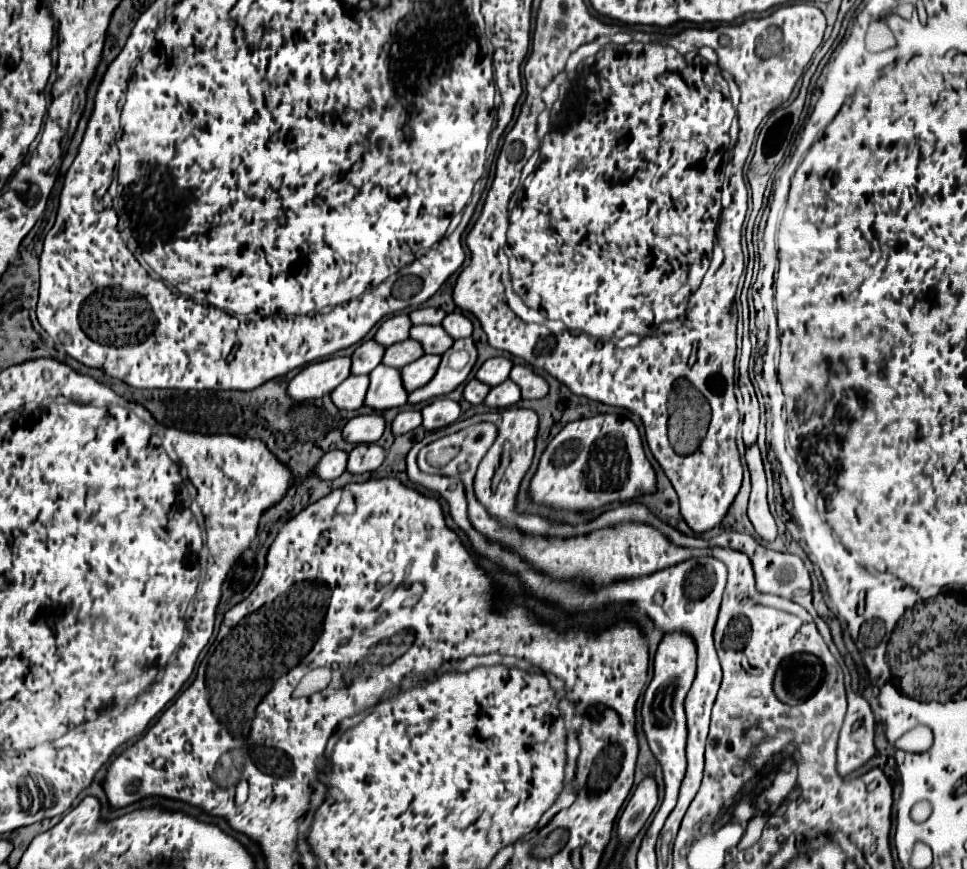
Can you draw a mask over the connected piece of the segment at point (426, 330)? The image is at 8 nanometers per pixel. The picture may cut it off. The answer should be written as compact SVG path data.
M428 324L414 326L410 338L418 340L424 346L426 354L444 354L454 344L454 340L446 334L442 326L428 326Z

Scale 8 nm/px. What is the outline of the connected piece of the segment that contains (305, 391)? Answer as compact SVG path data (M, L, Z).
M336 356L308 364L288 386L292 400L314 400L330 394L340 382L350 376L350 358Z

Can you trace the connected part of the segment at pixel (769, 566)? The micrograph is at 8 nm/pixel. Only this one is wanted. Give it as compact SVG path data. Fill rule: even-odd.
M722 532L714 538L708 540L710 546L730 546L734 550L744 550L754 566L754 576L756 576L756 586L760 592L768 592L768 594L776 594L782 598L788 598L800 606L804 606L806 610L814 610L812 606L812 582L810 582L810 574L806 564L802 562L802 558L798 558L796 554L786 554L786 552L776 552L770 550L766 546L762 546L756 538L748 536L748 534L740 534L740 532Z

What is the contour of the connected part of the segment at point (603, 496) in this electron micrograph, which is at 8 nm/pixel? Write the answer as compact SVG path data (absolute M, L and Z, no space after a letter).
M600 414L566 424L544 450L538 472L534 474L530 484L530 494L536 502L544 502L554 508L566 510L594 510L612 502L628 502L642 494L652 494L654 490L656 474L650 462L646 460L640 432L630 418L622 418L616 414Z

